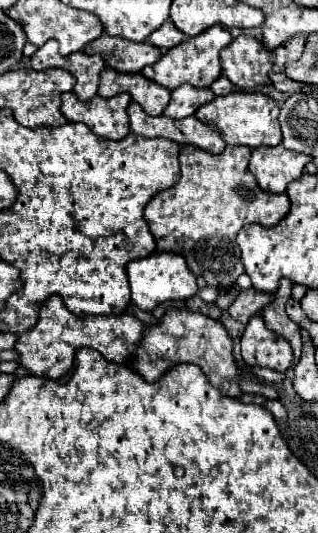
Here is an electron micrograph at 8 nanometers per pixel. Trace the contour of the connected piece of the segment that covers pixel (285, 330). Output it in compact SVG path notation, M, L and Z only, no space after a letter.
M282 279L280 287L276 291L276 297L270 305L266 305L266 309L262 311L262 317L266 321L266 327L282 337L286 337L292 345L292 353L294 353L294 363L300 359L302 353L302 338L300 335L300 327L290 321L284 313L284 307L288 303L288 299L292 297L292 281Z

